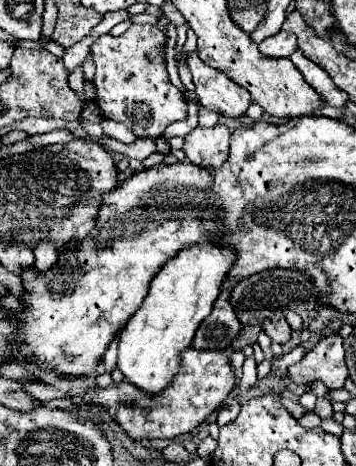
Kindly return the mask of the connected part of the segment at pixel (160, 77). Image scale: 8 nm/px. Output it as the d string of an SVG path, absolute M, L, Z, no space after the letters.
M132 25L120 37L98 37L90 47L96 65L92 79L96 85L96 105L106 119L124 123L138 139L156 139L170 123L188 117L186 99L182 91L170 83L166 61L162 61L164 43L166 37L156 25Z

